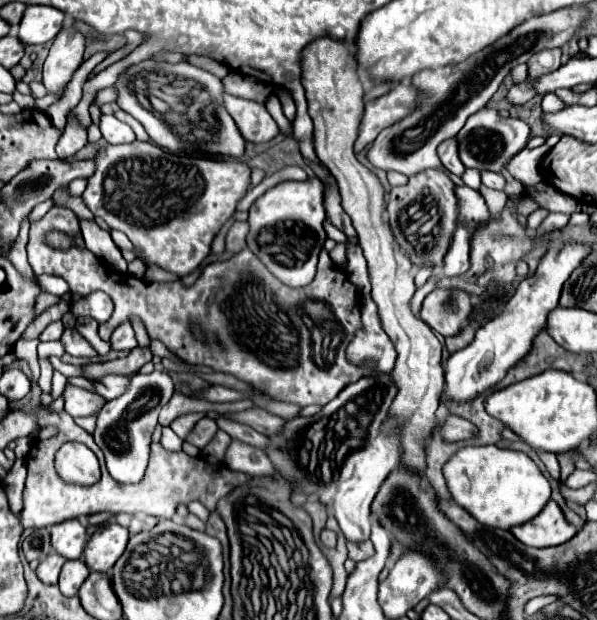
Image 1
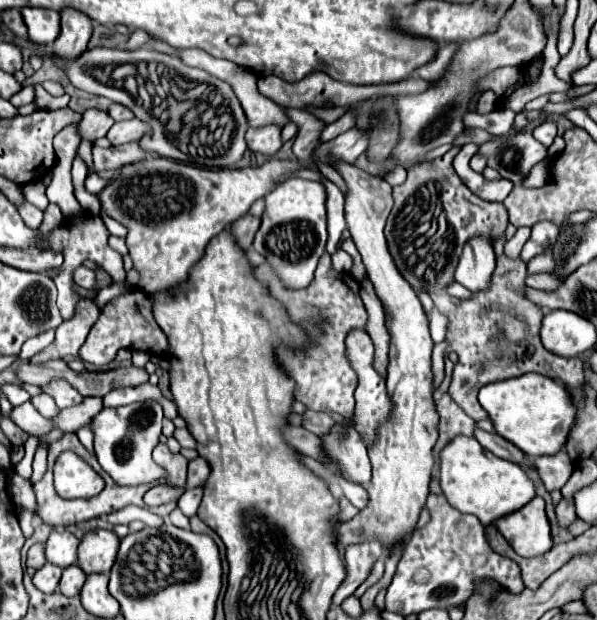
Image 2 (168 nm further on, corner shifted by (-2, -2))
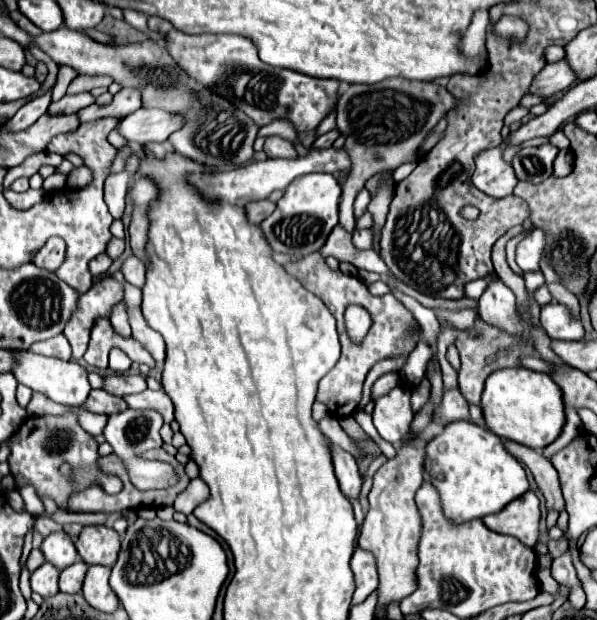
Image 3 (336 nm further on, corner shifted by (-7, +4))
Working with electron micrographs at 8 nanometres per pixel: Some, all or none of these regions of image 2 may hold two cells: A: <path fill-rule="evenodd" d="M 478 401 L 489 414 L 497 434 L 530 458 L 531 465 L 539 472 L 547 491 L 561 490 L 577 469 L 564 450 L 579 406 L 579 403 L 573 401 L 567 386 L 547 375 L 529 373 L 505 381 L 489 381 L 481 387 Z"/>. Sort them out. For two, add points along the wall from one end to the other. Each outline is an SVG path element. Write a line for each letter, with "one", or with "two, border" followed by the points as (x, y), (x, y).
A: two, border (563, 450), (552, 454), (537, 455), (531, 460)

